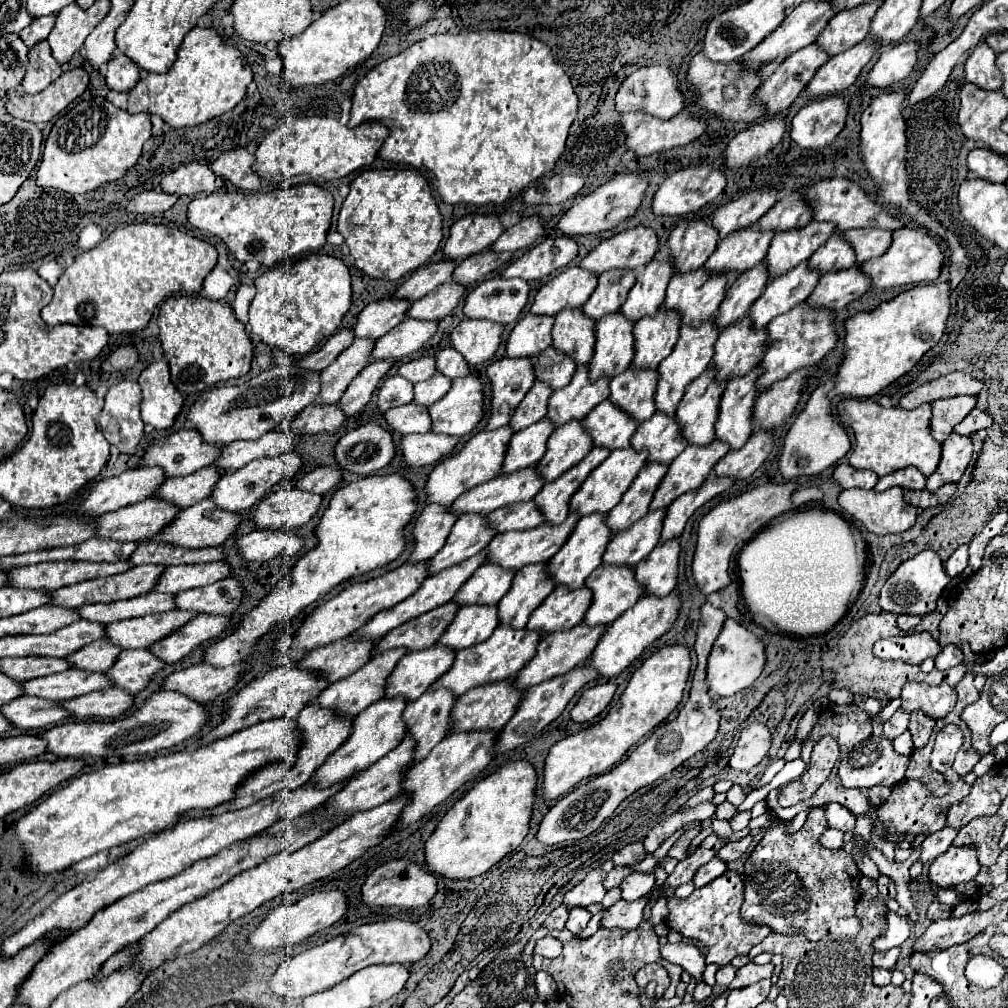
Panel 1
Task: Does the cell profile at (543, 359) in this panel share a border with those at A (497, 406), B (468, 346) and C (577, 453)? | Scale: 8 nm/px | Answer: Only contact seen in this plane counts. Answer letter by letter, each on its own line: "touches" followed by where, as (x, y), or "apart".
A: touches (533, 370)
B: apart
C: apart

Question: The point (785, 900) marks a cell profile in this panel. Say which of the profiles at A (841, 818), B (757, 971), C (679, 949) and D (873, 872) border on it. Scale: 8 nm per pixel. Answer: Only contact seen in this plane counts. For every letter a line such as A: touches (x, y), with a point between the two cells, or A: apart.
A: touches (825, 817)
B: apart
C: apart
D: touches (856, 866)

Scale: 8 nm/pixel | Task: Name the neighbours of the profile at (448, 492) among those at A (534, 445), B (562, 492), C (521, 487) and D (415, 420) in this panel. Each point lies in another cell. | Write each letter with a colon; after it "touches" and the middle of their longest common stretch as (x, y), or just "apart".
A: touches (504, 453)
B: apart
C: touches (472, 488)
D: apart

